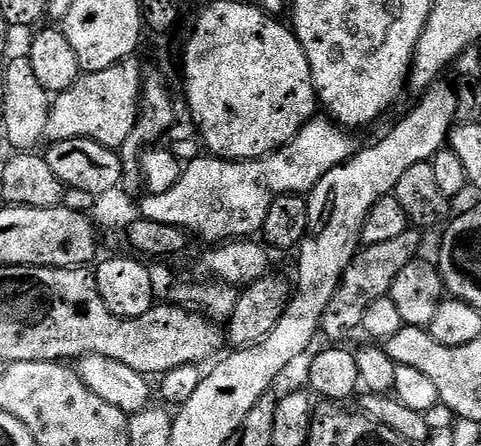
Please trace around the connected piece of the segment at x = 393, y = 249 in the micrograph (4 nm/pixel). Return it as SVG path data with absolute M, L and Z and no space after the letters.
M409 230L402 234L402 238L394 238L391 242L369 244L363 250L356 253L350 262L346 274L342 274L342 282L338 282L338 290L334 290L334 298L330 298L330 306L326 306L326 314L320 323L320 332L328 339L332 346L340 346L351 338L355 332L363 329L366 310L374 306L382 297L392 291L394 278L402 269L417 259L416 251L420 248L421 233Z

